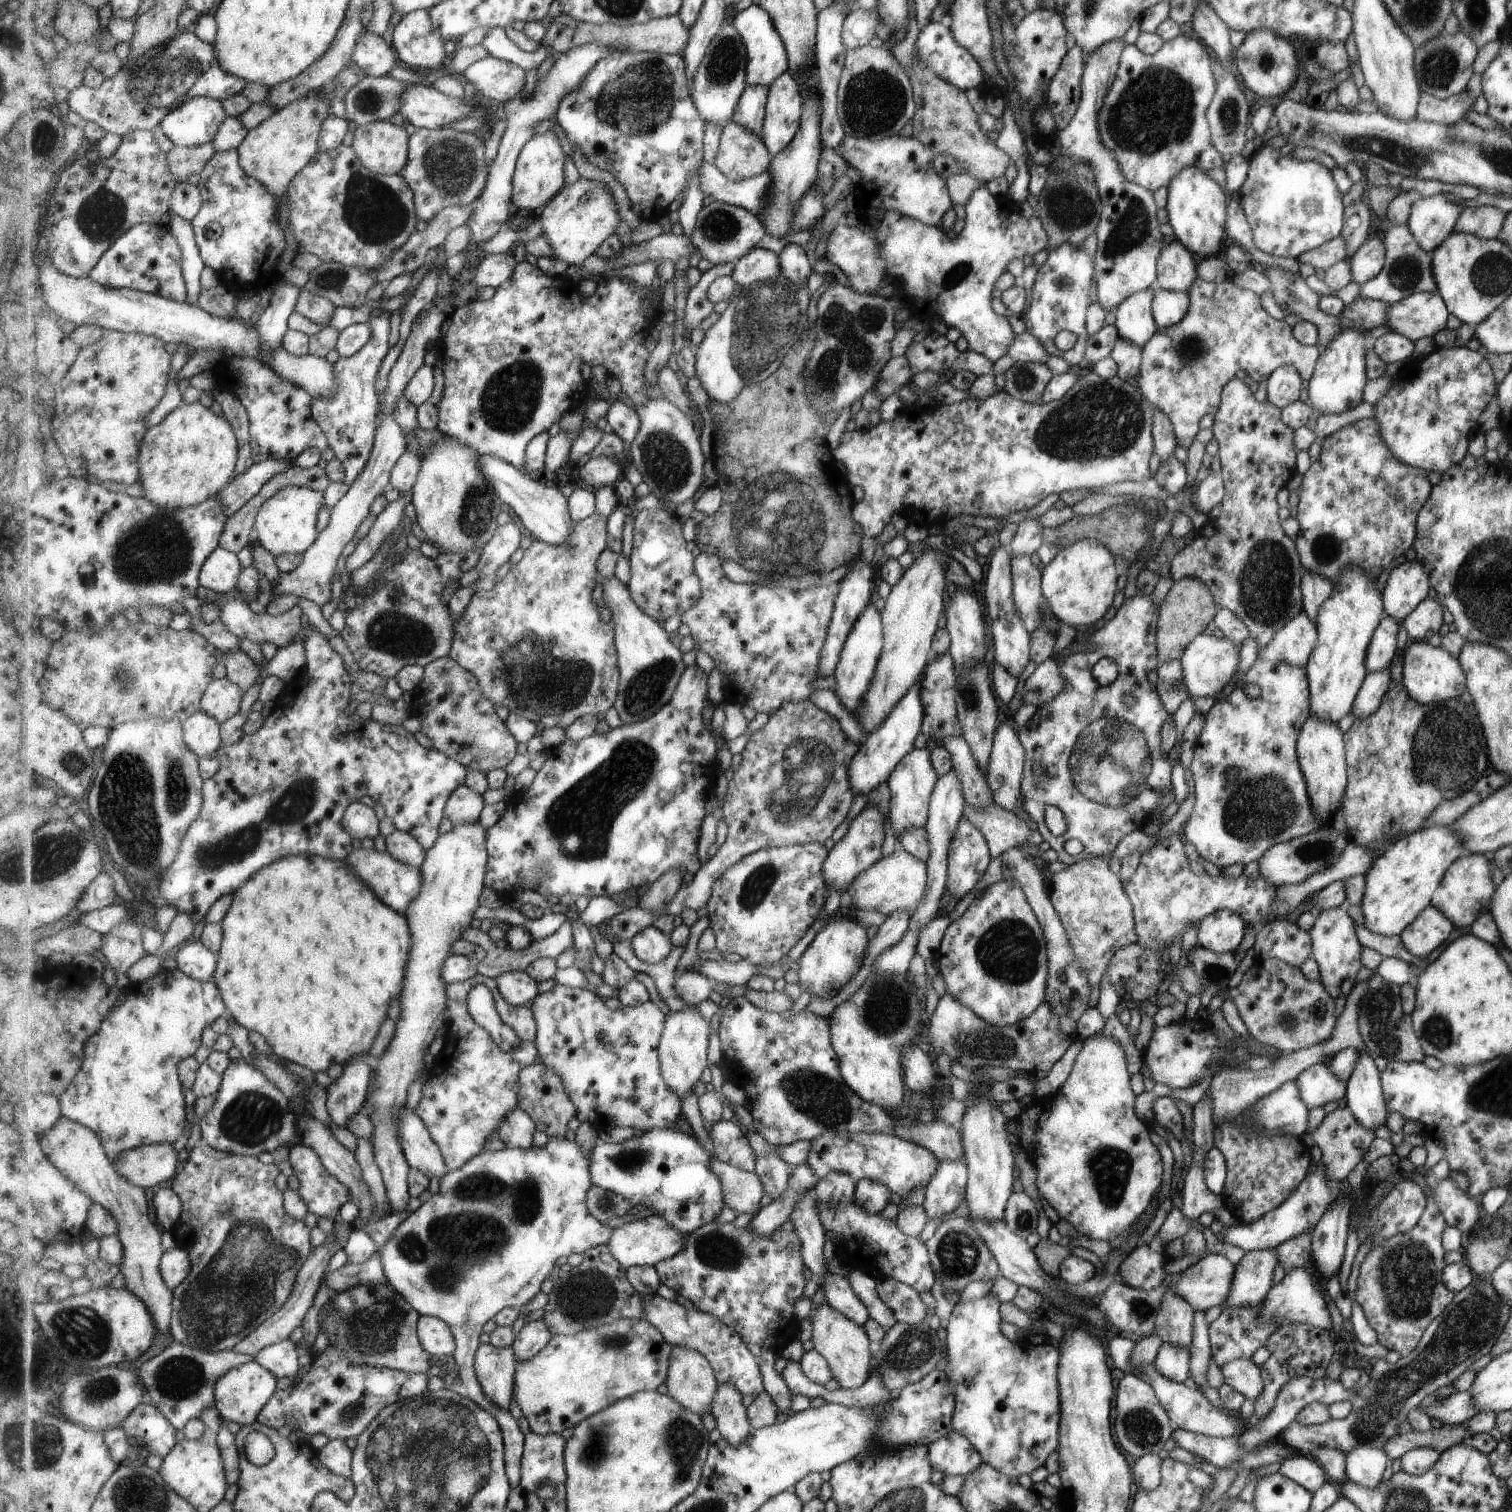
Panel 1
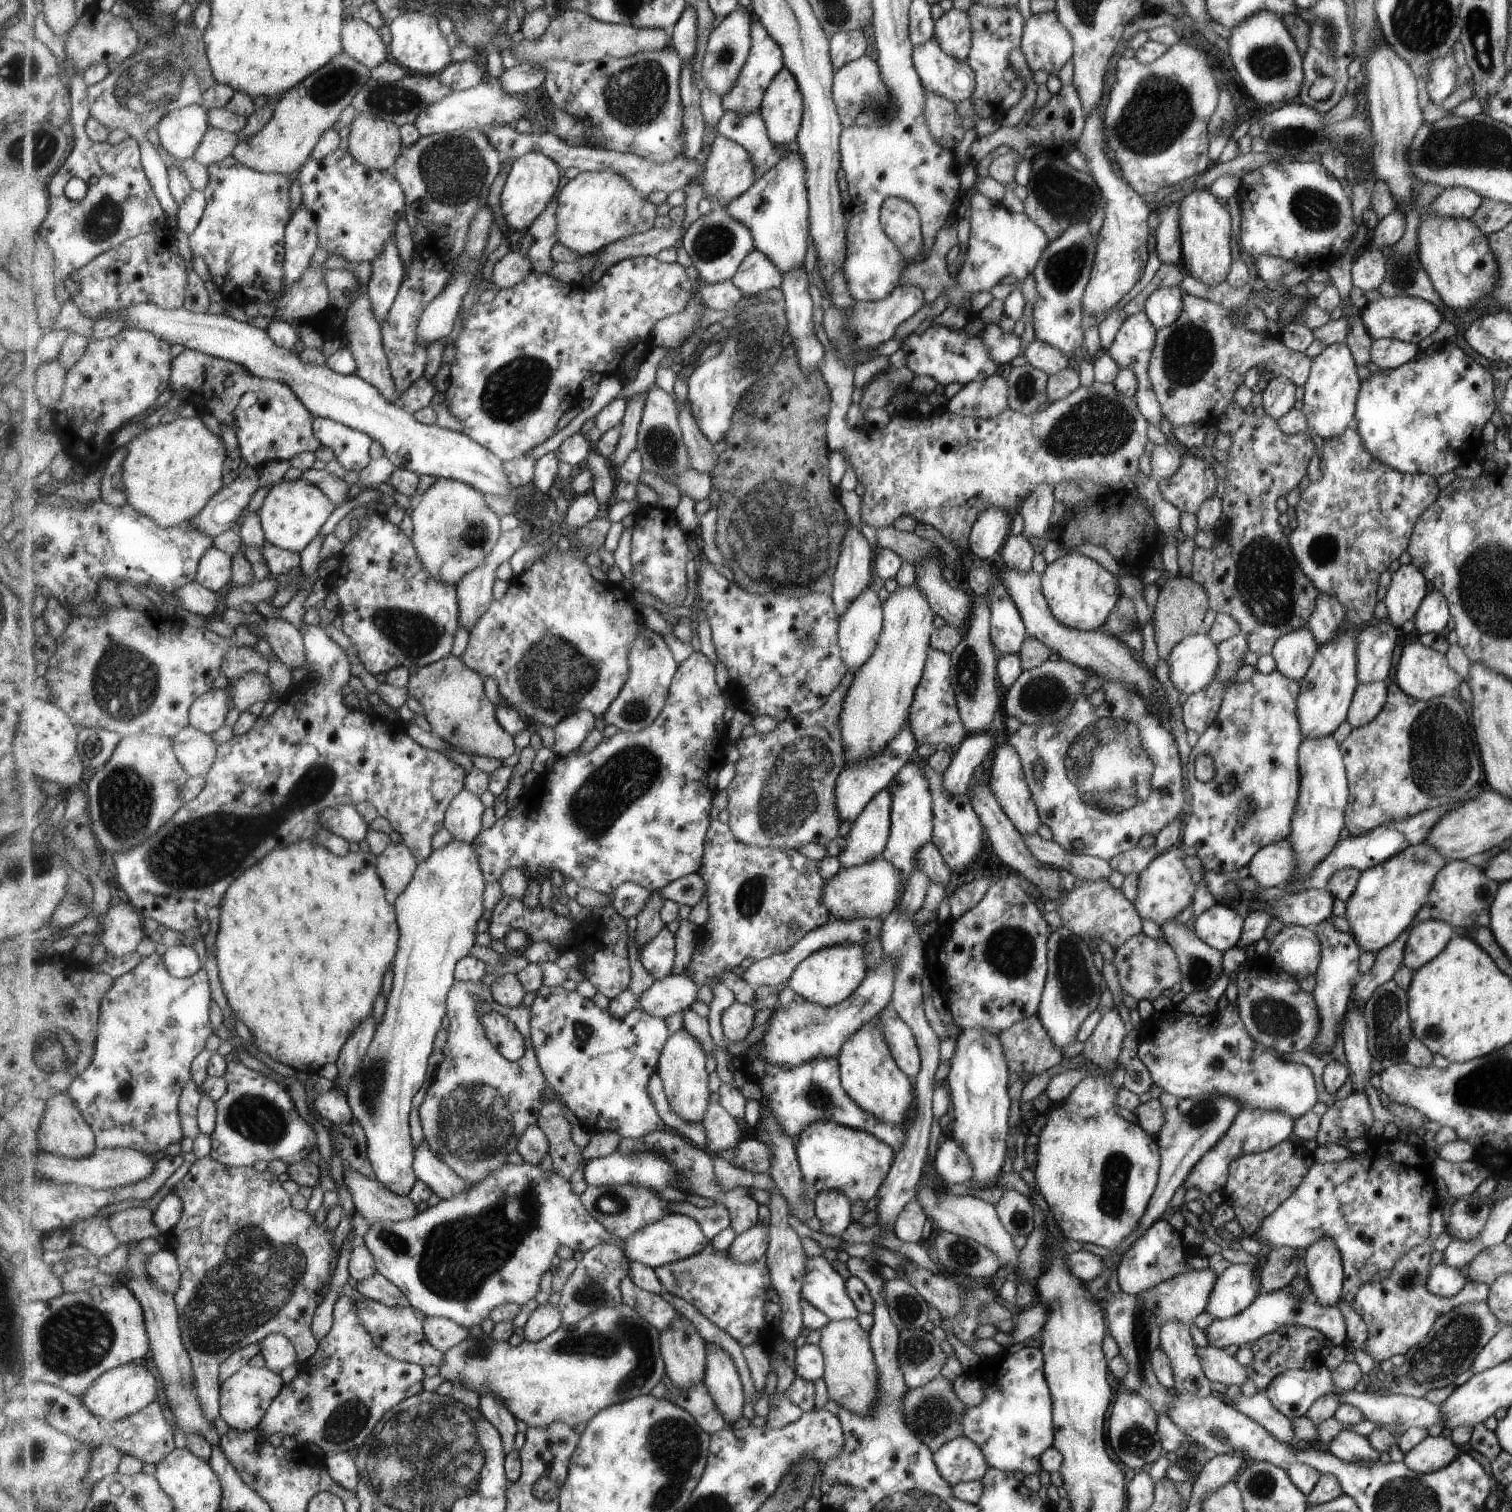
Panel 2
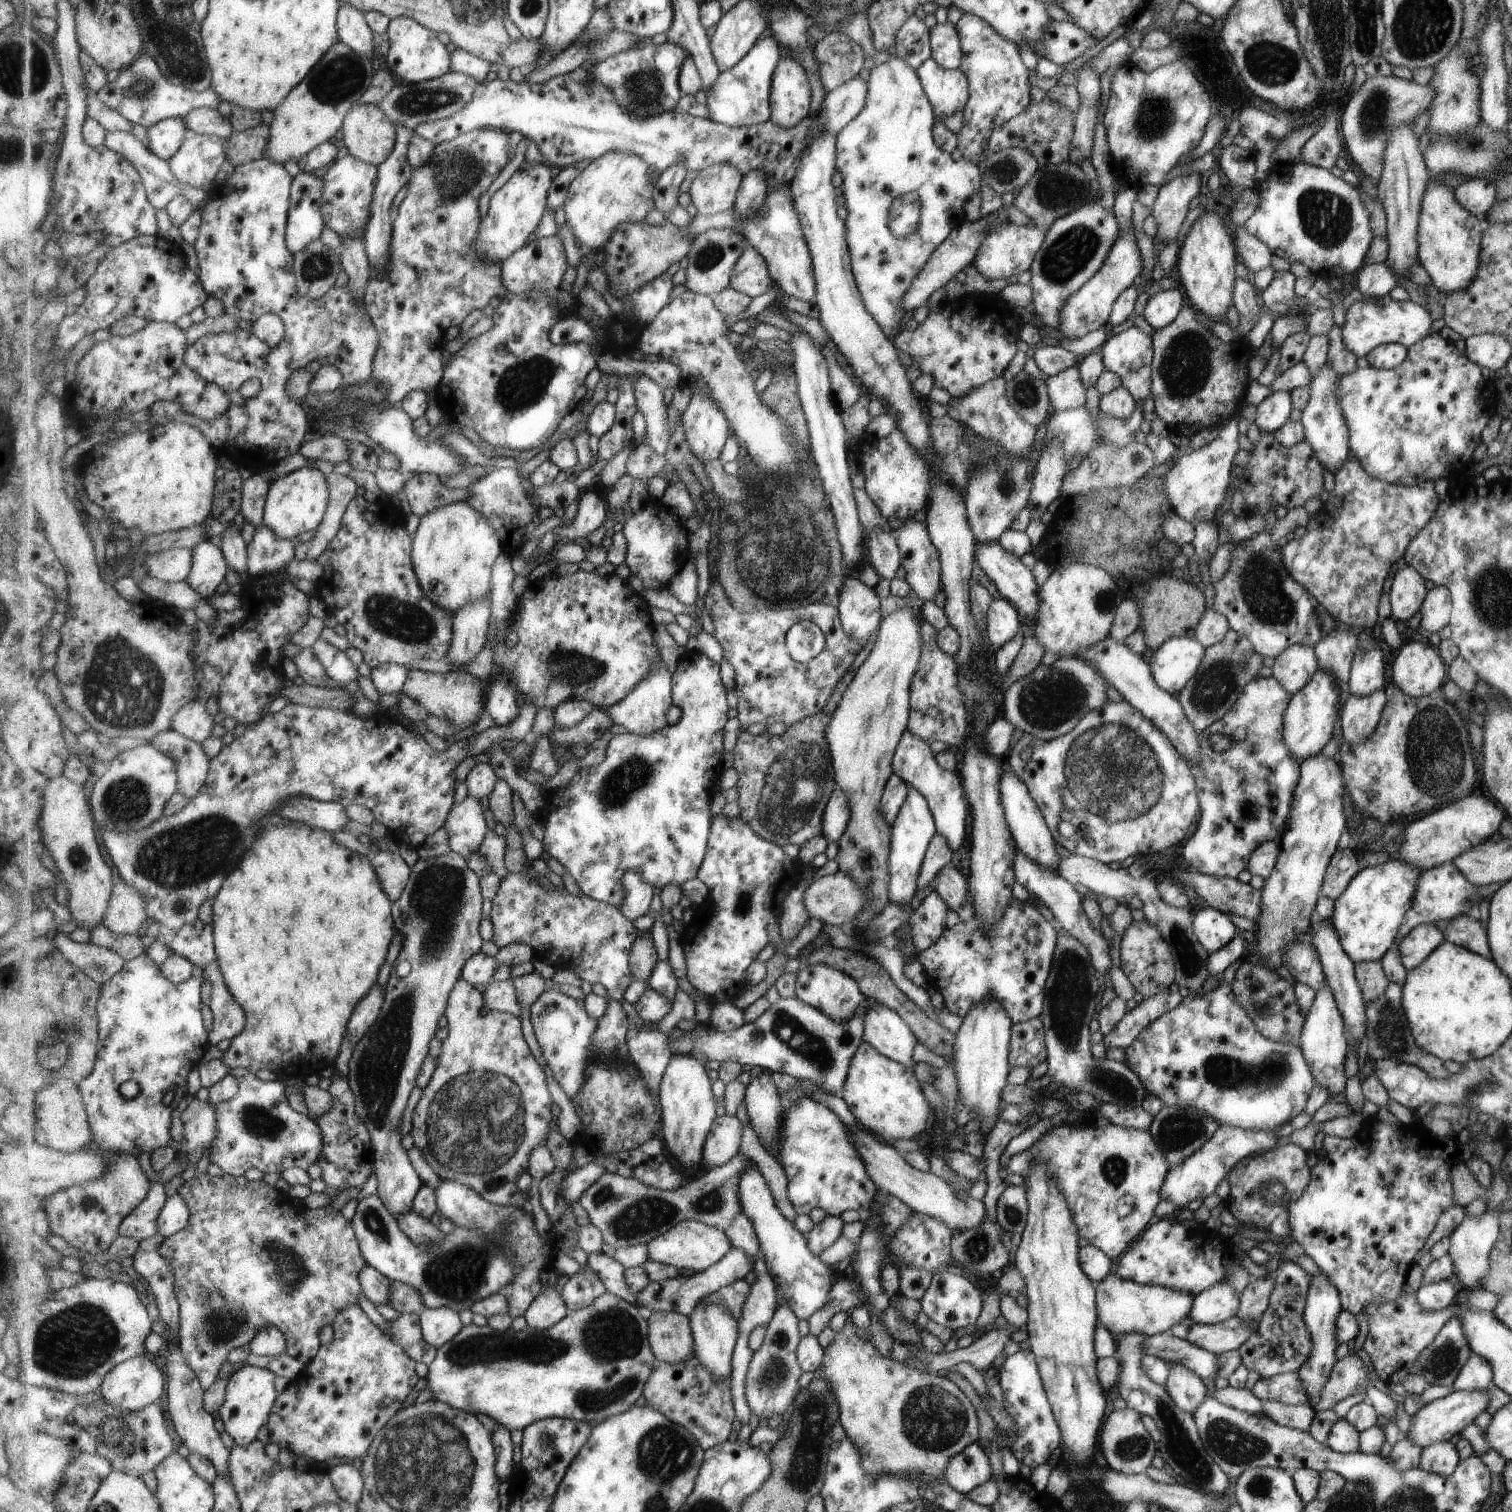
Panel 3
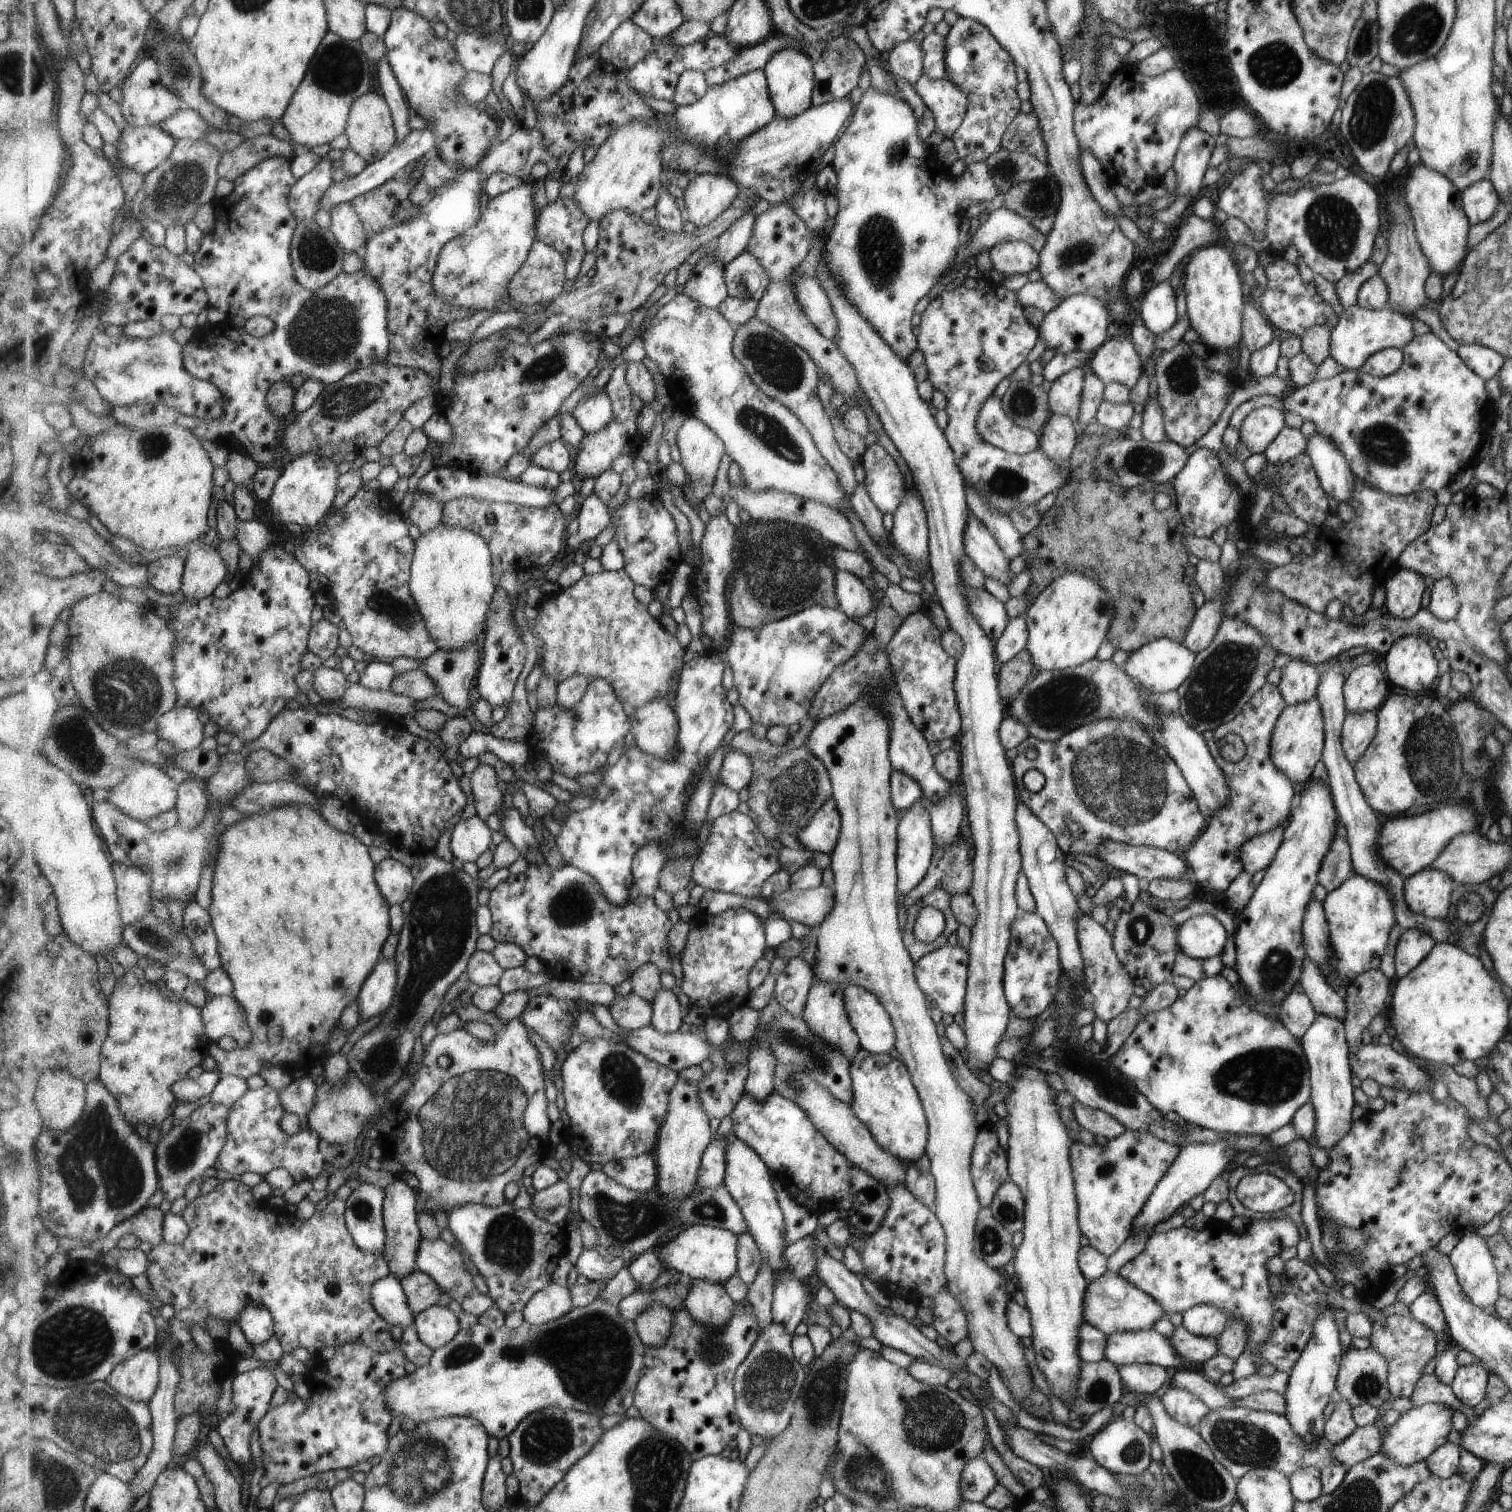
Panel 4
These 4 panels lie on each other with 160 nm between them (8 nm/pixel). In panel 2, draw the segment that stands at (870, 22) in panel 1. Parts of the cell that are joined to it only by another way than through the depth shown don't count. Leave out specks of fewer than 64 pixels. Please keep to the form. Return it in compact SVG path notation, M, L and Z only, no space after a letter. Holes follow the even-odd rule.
M837 31L829 36L830 62L834 70L865 54L867 46L861 31Z

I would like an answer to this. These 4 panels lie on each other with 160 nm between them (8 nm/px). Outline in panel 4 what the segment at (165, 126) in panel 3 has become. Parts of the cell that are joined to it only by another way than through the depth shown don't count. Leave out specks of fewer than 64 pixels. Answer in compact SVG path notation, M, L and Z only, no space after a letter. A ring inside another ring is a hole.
M126 125L118 144L118 161L135 172L148 175L171 156L176 138L159 125Z

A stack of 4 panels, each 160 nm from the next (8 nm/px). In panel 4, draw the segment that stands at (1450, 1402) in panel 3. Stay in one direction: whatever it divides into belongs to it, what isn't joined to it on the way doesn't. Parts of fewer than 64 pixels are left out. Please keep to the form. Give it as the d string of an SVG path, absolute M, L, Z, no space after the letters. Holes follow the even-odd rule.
M1425 1403L1418 1407L1411 1407L1400 1414L1393 1425L1385 1428L1378 1452L1389 1456L1395 1463L1403 1466L1425 1461L1438 1446L1446 1441L1452 1422L1453 1410L1441 1403Z

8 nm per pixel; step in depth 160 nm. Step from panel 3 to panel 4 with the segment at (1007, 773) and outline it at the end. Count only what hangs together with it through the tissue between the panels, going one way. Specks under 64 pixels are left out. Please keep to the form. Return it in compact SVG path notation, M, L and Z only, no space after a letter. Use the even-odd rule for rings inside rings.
M1021 802L1016 806L1014 819L1018 823L1022 871L1034 900L1034 912L1043 918L1058 943L1062 972L1069 976L1073 985L1077 985L1082 982L1084 969L1076 927L1080 910L1065 881L1065 854L1057 846L1051 831Z

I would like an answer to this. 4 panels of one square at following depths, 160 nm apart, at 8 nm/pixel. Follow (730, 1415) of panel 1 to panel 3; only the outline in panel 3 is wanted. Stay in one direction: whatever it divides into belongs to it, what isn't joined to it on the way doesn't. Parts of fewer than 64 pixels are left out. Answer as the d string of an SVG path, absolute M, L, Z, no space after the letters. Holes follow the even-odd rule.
M700 1301L690 1314L695 1339L694 1354L699 1362L703 1363L716 1379L730 1378L733 1370L732 1360L739 1336L739 1323L732 1312L722 1304Z

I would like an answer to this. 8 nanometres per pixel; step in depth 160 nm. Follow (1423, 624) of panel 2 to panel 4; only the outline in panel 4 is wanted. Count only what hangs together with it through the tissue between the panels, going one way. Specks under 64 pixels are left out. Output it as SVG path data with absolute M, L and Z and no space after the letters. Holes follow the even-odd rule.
M1440 578L1432 584L1429 612L1439 620L1453 619L1458 612L1459 599L1455 583L1450 578Z

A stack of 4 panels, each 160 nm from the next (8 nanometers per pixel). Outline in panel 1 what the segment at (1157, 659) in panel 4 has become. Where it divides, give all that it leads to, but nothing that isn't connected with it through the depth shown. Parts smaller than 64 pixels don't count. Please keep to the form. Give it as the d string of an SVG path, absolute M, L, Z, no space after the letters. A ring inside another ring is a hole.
M1199 634L1187 645L1187 650L1178 658L1182 666L1182 677L1188 696L1215 696L1229 681L1239 662L1239 644L1231 639L1215 638L1214 635Z

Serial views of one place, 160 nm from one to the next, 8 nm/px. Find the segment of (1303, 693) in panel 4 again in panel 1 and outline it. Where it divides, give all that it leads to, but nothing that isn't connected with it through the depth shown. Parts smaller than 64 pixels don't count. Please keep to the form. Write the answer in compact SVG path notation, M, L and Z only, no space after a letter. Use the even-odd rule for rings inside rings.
M1302 610L1271 637L1271 640L1257 653L1256 659L1305 667L1316 643L1317 627Z

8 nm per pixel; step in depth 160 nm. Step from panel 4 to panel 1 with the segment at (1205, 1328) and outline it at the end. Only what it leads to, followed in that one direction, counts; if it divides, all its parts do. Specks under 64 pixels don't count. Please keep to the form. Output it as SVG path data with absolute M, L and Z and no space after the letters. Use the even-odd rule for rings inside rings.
M1274 1249L1244 1252L1235 1265L1233 1284L1221 1308L1238 1309L1240 1306L1249 1307L1261 1303L1272 1285L1271 1275L1276 1264L1279 1265L1279 1262Z

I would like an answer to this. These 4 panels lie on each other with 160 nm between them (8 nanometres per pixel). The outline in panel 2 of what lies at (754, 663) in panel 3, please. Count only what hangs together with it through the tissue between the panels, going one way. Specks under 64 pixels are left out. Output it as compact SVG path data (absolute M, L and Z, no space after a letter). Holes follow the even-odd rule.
M703 556L697 561L696 596L691 617L695 618L701 611L706 614L715 652L729 674L726 691L734 707L751 718L767 715L778 723L807 711L819 710L846 671L838 645L839 616L834 609L833 599L825 593L811 593L800 599L779 593L754 595L737 582L718 574L713 564L709 563Z

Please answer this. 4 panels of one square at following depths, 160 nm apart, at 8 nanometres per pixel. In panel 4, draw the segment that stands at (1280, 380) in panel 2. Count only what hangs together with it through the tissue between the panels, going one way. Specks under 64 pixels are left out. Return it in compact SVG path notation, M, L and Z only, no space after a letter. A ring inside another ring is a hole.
M1271 406L1251 410L1241 421L1238 429L1238 440L1247 448L1250 454L1263 453L1267 445L1285 427L1283 423L1284 410Z

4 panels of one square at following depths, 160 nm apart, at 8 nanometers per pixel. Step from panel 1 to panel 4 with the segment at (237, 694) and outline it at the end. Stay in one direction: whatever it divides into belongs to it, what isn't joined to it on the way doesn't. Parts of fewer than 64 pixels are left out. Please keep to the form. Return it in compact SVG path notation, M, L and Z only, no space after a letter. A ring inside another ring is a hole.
M175 706L162 716L157 734L179 751L192 751L203 744L205 726L197 709Z

